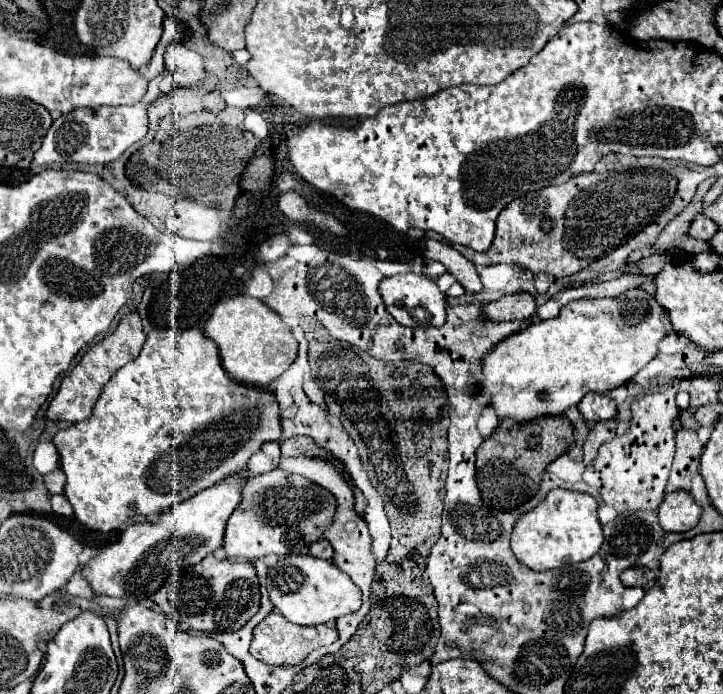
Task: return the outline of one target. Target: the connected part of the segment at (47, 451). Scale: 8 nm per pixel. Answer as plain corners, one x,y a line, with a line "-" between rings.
39,443
39,447
35,449
35,469
45,475
45,473
51,473
59,467
59,455
57,455
57,449
53,443

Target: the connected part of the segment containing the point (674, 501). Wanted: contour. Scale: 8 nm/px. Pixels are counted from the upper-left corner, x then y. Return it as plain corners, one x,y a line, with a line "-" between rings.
681,491
667,493
657,509
659,525
665,533
685,533
693,529
699,521
699,515
701,505
693,503
693,499
689,499
689,495

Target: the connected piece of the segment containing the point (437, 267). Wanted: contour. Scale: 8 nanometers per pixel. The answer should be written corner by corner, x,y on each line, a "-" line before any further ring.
429,259
429,261
425,261
425,265
423,265
423,273
425,273
427,277
431,277
431,279
437,279
439,275
445,273
445,267
443,267
443,263

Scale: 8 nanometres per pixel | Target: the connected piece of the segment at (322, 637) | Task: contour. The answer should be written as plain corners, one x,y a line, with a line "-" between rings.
281,613
267,615
255,629
253,629
253,643
251,653
255,659
267,663
267,665
297,665
301,663
313,649
331,645
337,641
337,629
329,625
315,625
315,627
301,627
289,623

